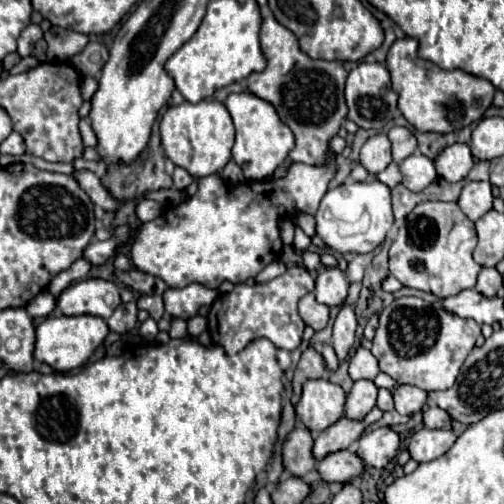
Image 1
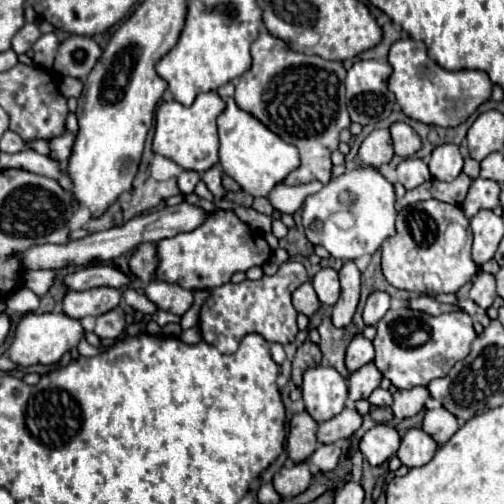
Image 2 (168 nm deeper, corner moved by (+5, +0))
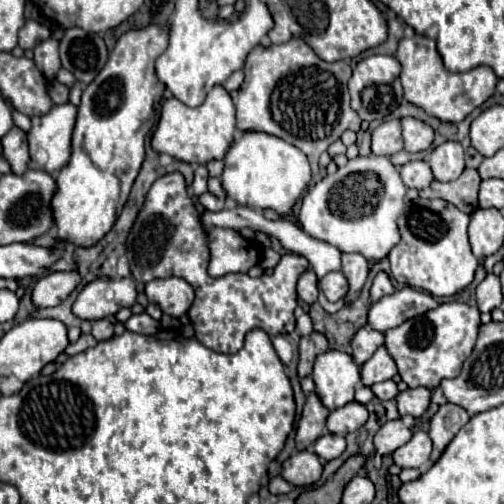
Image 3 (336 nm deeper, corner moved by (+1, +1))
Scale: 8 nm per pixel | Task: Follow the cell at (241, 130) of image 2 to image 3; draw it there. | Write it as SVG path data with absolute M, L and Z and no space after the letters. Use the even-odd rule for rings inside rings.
M264 132L238 134L224 158L224 164L222 186L230 200L248 208L270 208L280 216L294 214L296 202L312 180L308 158L296 146Z

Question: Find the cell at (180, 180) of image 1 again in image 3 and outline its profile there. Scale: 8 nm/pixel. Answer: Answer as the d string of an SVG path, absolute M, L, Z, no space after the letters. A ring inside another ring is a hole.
M196 166L196 172L194 172L194 182L192 182L192 192L194 196L198 198L200 194L206 192L206 184L208 184L208 168L206 166Z

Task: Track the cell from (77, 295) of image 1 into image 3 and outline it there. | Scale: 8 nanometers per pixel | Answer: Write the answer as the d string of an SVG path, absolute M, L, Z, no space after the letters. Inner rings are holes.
M96 278L88 282L78 294L72 312L82 320L100 320L114 316L120 308L136 302L134 278Z

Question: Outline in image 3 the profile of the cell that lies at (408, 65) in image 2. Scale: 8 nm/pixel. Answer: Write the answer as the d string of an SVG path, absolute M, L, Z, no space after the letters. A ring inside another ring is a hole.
M416 34L414 38L402 38L400 40L400 46L398 46L398 52L396 52L396 58L400 60L402 64L402 72L400 72L400 82L404 86L404 98L420 108L426 110L426 114L430 116L436 116L438 120L442 122L460 122L464 120L474 108L478 108L480 104L484 104L496 90L496 82L498 82L498 76L494 74L494 70L490 66L478 66L474 70L468 70L468 72L460 72L460 74L454 74L454 72L448 72L442 64L442 58L436 50L436 42L432 38L426 38L426 36L420 36Z

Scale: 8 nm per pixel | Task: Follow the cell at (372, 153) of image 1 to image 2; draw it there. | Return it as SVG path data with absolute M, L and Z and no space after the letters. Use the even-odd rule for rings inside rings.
M374 129L360 145L358 157L364 165L378 169L380 165L390 163L390 159L394 157L392 151L392 139L388 129Z

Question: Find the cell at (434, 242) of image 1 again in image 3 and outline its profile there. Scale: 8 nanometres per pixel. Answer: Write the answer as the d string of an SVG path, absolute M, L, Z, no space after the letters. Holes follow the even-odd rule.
M412 200L398 220L400 244L388 254L396 282L426 290L432 296L452 296L464 290L478 268L466 234L468 222L470 216L446 200Z

